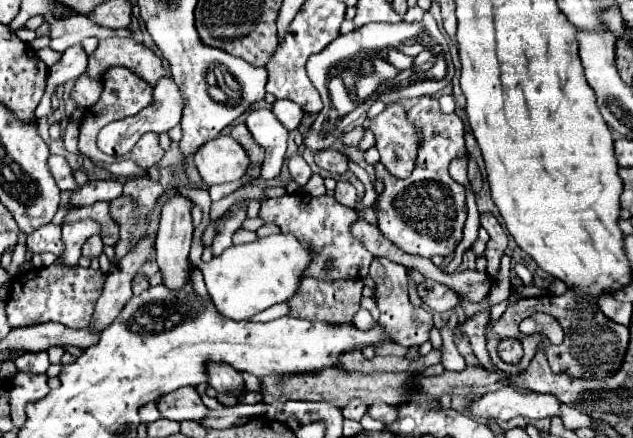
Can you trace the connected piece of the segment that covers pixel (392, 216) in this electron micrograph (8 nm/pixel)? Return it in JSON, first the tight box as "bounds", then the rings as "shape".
{"bounds":[373,97,467,257],"shape":[[[421,97],[417,105],[407,111],[407,119],[409,123],[419,127],[421,133],[415,169],[407,179],[399,179],[389,175],[381,161],[373,165],[375,177],[385,185],[383,193],[375,201],[377,229],[385,235],[385,239],[395,243],[405,253],[419,257],[447,257],[459,245],[467,219],[465,187],[453,181],[453,177],[449,175],[449,163],[457,157],[467,155],[463,141],[463,121],[455,113],[441,113],[435,97]]]}

